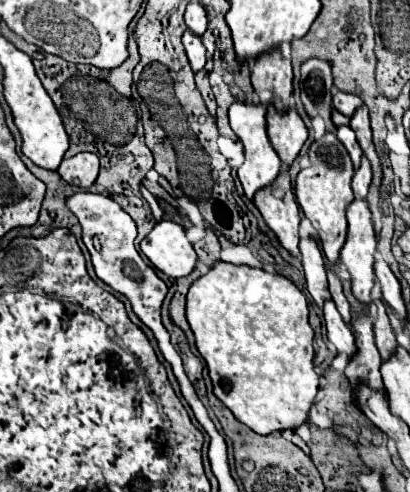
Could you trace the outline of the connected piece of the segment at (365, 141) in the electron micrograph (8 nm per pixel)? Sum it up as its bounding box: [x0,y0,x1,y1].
[350,106,382,190]

